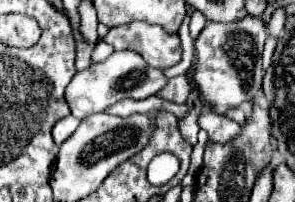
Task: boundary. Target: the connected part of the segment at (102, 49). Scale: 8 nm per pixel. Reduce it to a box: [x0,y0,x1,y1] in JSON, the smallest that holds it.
[91,41,115,63]

